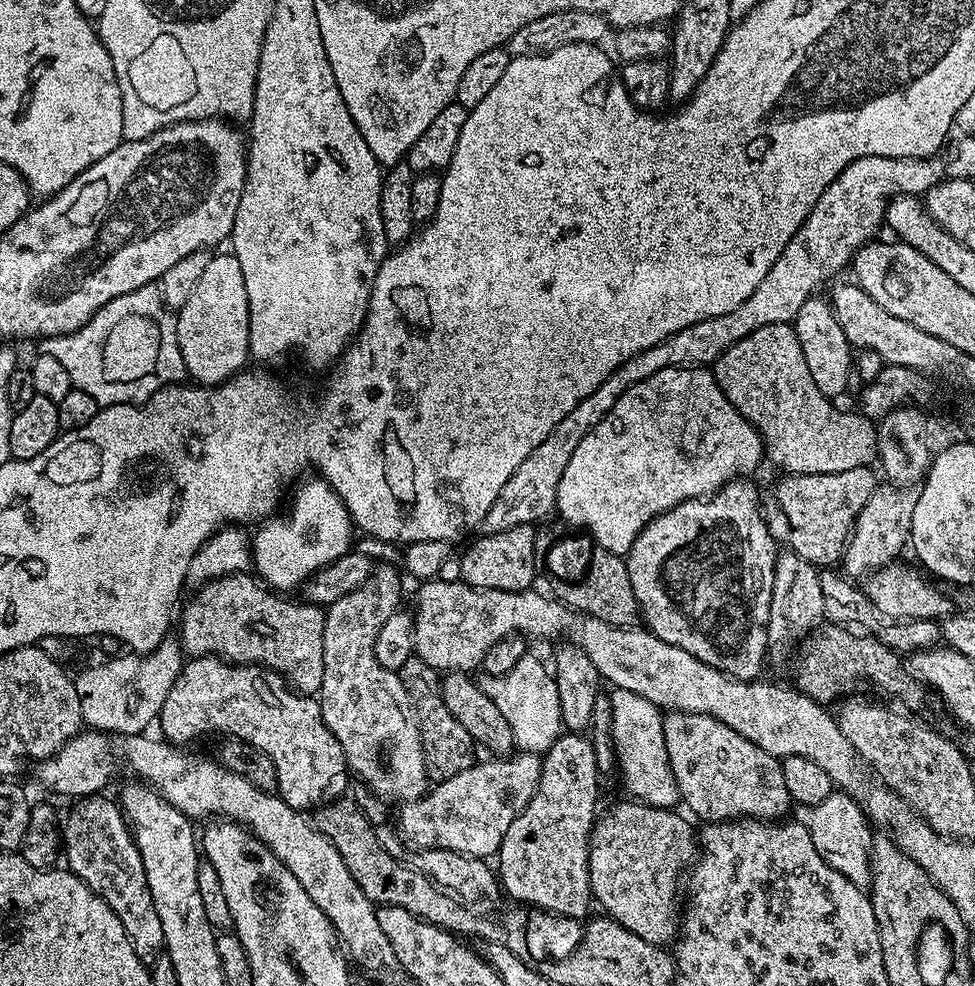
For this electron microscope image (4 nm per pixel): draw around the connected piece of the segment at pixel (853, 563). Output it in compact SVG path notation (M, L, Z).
M882 482L876 486L858 514L851 536L844 546L842 572L845 577L867 577L877 568L893 563L899 557L897 555L911 539L914 509L919 497L920 489L917 485L901 486Z

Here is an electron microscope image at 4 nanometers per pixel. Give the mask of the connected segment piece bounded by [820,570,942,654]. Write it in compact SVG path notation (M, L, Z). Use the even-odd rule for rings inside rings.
M839 571L820 572L820 585L824 599L825 617L833 624L843 624L865 636L872 636L901 654L922 652L925 648L935 648L941 643L941 625L936 620L926 618L906 618L905 616L885 616L874 606L871 598L851 579L845 578Z

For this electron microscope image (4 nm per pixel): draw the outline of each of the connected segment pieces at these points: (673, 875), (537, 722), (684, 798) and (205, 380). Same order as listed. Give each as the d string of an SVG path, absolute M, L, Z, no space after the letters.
M624 798L621 804L616 804L608 813L597 815L596 823L592 825L592 836L588 840L588 873L590 874L590 886L592 887L592 899L597 905L601 904L603 910L609 917L616 920L628 931L633 931L639 938L644 938L646 942L661 946L668 946L677 939L682 919L681 901L676 901L676 895L682 892L682 877L689 871L690 865L698 855L698 836L692 828L679 816L679 811L671 808L651 808L650 805L637 802L632 798Z
M532 654L518 658L518 666L501 676L485 675L479 681L480 689L502 710L510 730L516 735L516 748L520 752L543 754L554 746L556 739L562 735L562 710L558 706L558 686L555 675Z
M669 711L664 716L664 737L683 807L701 816L701 821L751 818L776 822L789 815L788 807L794 803L787 792L781 761L762 746L754 746L750 738L742 738L738 730L730 730L726 722L706 714Z
M213 255L202 279L194 286L186 306L182 306L175 317L184 370L189 377L193 376L191 379L197 385L223 384L247 365L244 363L249 363L250 330L246 281L242 278L242 266L238 266L236 256Z

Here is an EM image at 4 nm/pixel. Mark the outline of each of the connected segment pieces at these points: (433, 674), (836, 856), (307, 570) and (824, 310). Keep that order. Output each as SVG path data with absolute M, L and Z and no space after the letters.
M413 655L400 667L400 680L406 686L408 697L412 699L416 709L416 718L420 726L420 737L424 747L424 760L428 764L428 771L437 781L446 778L454 778L454 774L462 774L462 770L470 770L474 762L474 745L470 734L446 710L446 702L442 702L440 693L441 673L437 669L431 668L427 662L421 660L419 656Z
M833 790L822 802L809 811L806 823L819 856L832 869L848 878L855 885L867 887L871 883L871 849L874 839L871 823L865 811L852 796Z
M322 479L306 481L297 490L292 509L285 516L280 515L263 521L250 540L255 575L277 593L288 594L291 588L299 589L318 570L333 564L353 547L354 525L344 499Z
M824 298L816 299L802 302L802 310L798 310L794 321L796 337L802 346L802 355L806 357L806 370L810 370L810 378L814 378L814 386L818 386L824 396L837 398L847 390L848 379L853 379L854 349L839 325L831 303Z

